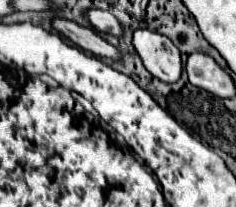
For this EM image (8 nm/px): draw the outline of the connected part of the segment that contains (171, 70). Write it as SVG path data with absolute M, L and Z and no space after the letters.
M136 29L132 33L132 47L140 55L144 67L164 83L176 83L182 73L182 59L176 45L150 29Z

